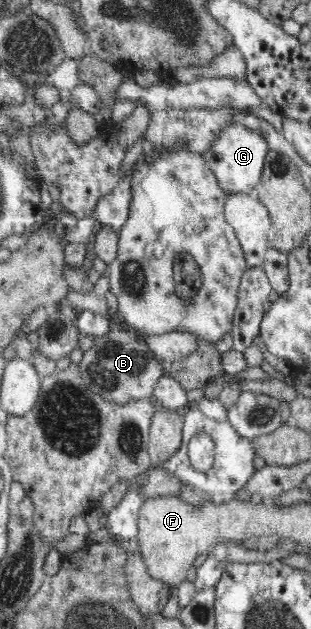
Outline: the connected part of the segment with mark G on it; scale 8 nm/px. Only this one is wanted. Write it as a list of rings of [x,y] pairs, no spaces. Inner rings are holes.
[[[235,122],[223,125],[218,139],[201,156],[209,164],[209,168],[217,178],[217,183],[224,192],[228,195],[249,194],[254,192],[256,185],[260,182],[268,150],[267,142],[262,135]]]

